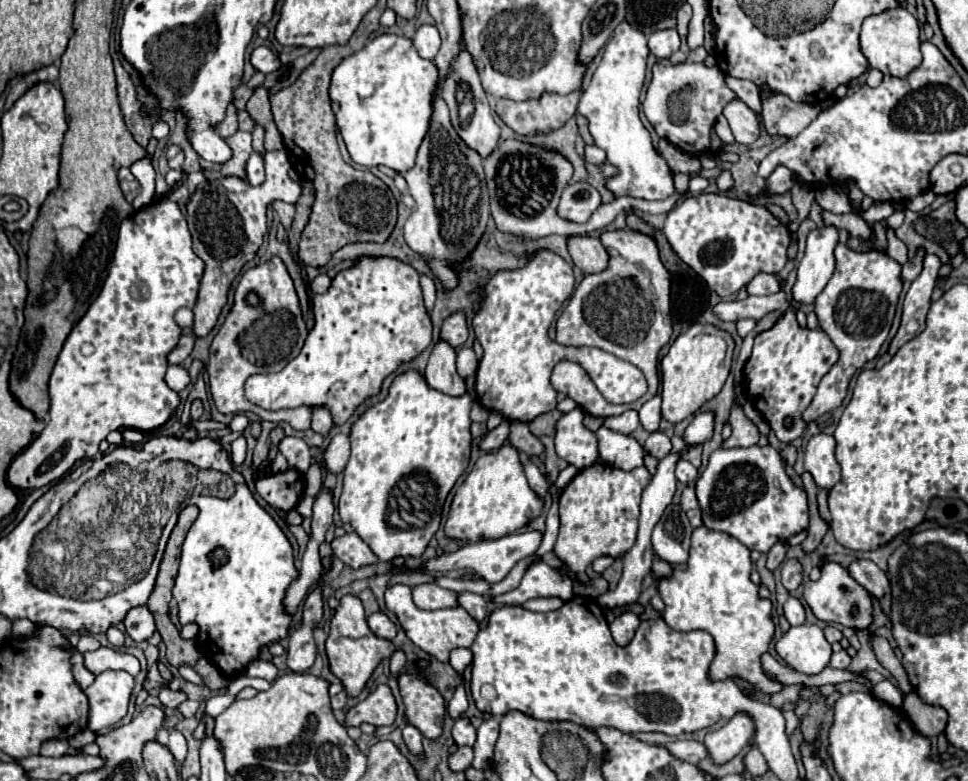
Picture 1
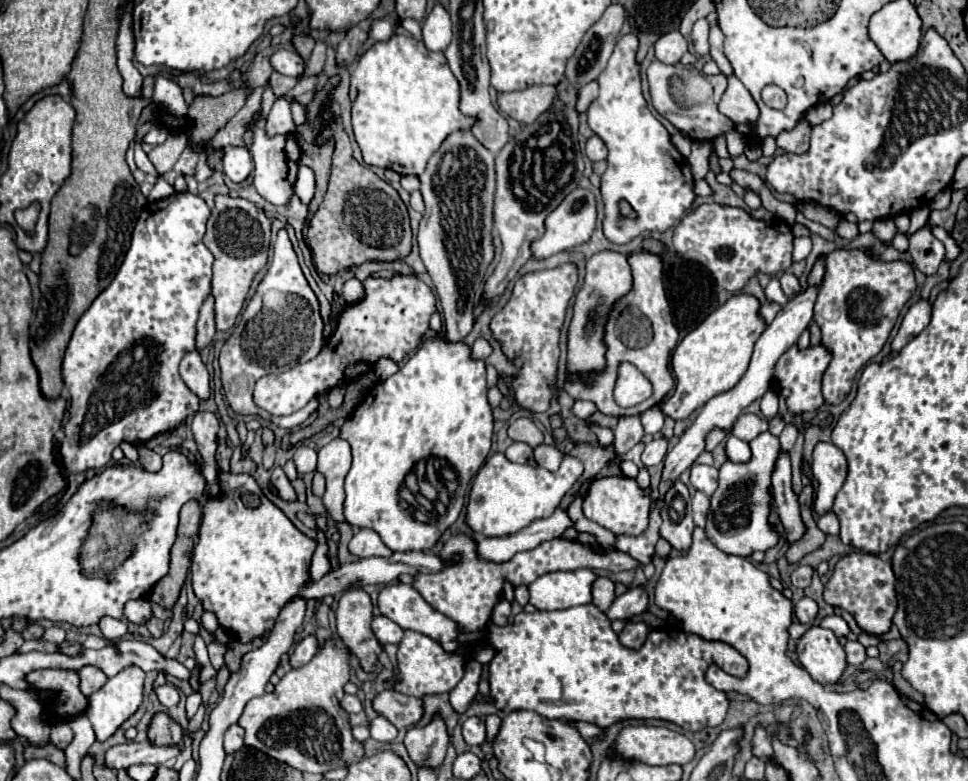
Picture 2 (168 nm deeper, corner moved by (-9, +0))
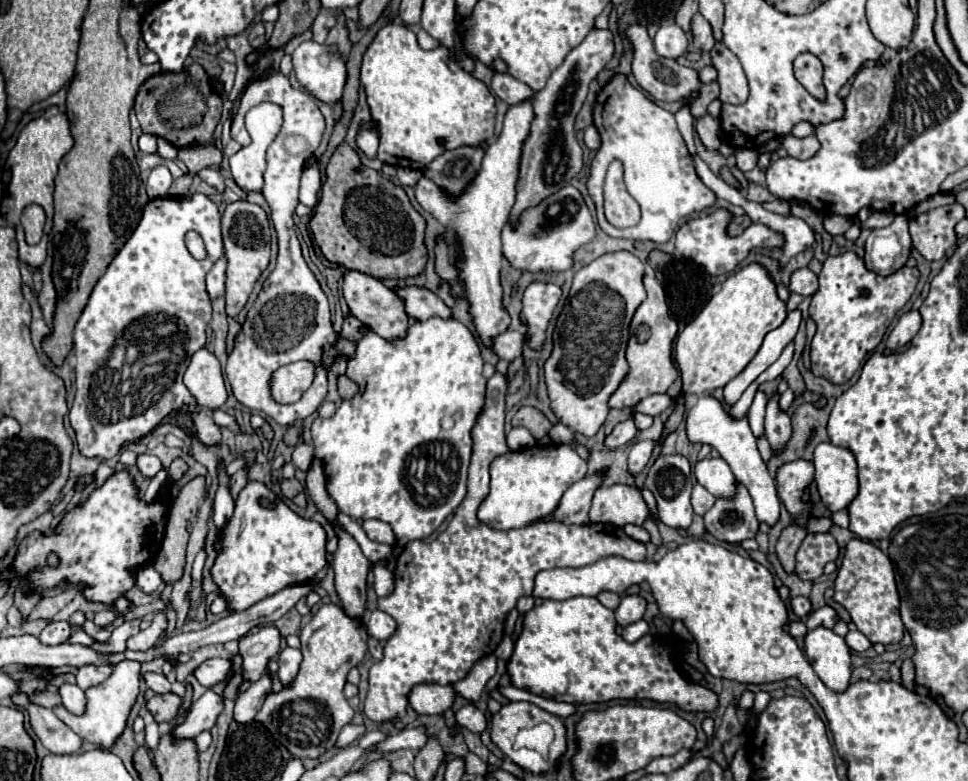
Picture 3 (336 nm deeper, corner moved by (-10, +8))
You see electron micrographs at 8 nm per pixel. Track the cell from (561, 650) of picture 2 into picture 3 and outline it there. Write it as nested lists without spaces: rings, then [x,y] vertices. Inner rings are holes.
[[[571,597],[565,601],[543,601],[523,615],[523,629],[515,641],[511,659],[507,661],[507,675],[511,685],[531,691],[535,695],[561,703],[605,703],[611,699],[651,699],[657,703],[673,703],[683,711],[711,713],[719,707],[719,697],[705,685],[693,683],[681,663],[683,645],[679,639],[659,639],[651,633],[635,643],[627,643],[615,631],[617,621],[611,609],[601,605],[595,597]]]

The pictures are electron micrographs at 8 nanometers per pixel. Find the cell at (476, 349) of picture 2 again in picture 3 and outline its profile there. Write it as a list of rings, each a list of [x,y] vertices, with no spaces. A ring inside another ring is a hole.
[[[505,331],[493,337],[493,351],[505,361],[519,357],[521,349],[523,349],[523,335],[517,331]]]

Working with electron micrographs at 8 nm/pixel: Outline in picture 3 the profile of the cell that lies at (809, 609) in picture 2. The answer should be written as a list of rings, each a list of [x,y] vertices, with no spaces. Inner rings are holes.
[[[803,595],[793,597],[791,599],[791,607],[793,607],[795,615],[799,615],[801,619],[805,619],[811,613],[811,601],[809,601],[809,597],[803,597]]]

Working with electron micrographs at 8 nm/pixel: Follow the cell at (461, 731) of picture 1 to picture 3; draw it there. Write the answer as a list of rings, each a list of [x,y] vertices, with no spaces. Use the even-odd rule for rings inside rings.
[[[473,703],[461,707],[461,709],[455,713],[455,719],[457,719],[457,723],[459,723],[461,727],[467,727],[471,733],[483,733],[485,727],[487,727],[485,715],[483,715]]]

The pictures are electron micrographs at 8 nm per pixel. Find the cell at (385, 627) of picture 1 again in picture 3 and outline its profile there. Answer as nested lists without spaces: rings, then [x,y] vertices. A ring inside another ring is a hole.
[[[377,609],[377,611],[373,611],[373,613],[367,617],[365,627],[367,627],[367,633],[369,633],[371,637],[375,637],[375,639],[379,639],[379,641],[387,641],[387,639],[395,633],[397,623],[395,623],[395,619],[391,619],[391,615],[387,615],[387,613],[383,613],[383,611]]]

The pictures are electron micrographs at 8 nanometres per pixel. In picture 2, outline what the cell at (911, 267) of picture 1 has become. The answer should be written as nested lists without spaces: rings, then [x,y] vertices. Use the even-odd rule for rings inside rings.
[[[924,225],[908,237],[910,255],[914,265],[924,275],[934,275],[944,259],[944,245],[932,235],[932,225]]]

